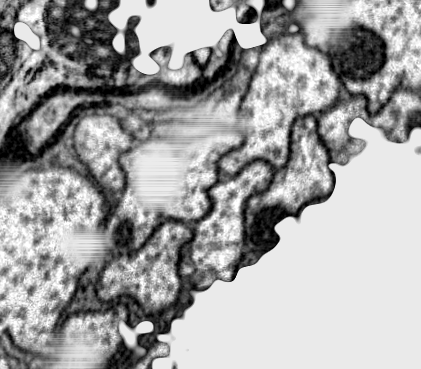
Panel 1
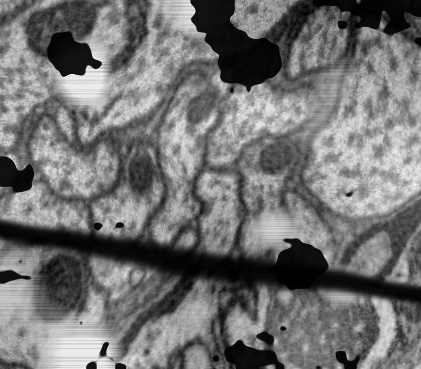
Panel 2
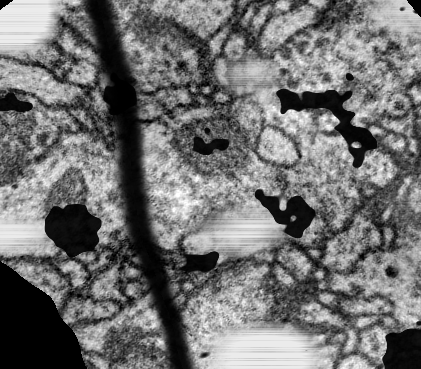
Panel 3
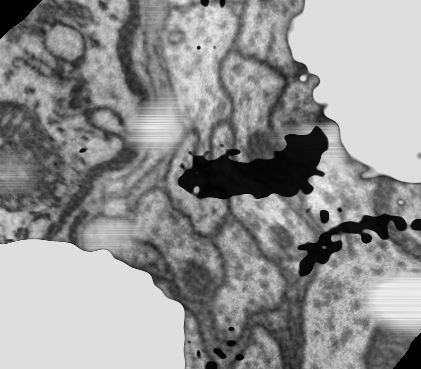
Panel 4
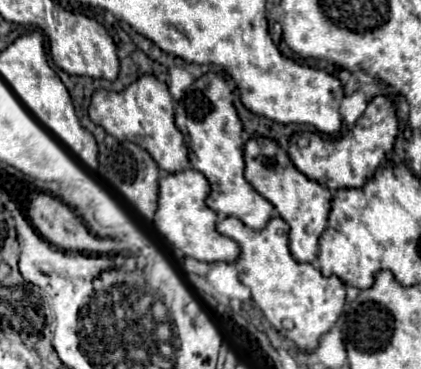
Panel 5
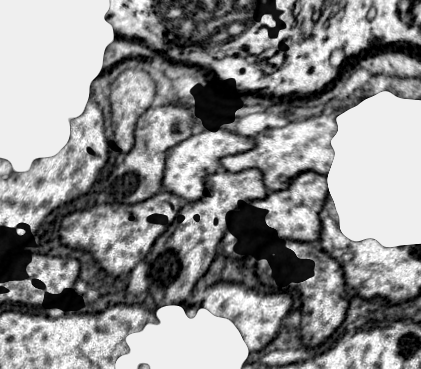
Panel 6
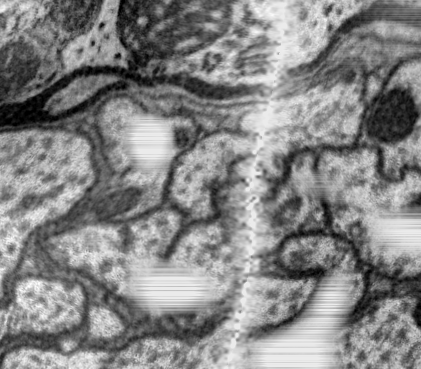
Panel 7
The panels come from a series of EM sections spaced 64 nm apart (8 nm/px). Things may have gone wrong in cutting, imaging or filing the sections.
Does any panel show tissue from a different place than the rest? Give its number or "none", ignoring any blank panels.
3

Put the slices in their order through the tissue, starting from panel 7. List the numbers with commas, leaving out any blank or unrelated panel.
7, 6, 5, 2, 4, 1

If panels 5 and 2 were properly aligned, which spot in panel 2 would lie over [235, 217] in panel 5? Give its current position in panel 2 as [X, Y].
[180, 230]

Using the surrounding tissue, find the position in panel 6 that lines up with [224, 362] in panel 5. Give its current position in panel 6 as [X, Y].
[298, 16]

